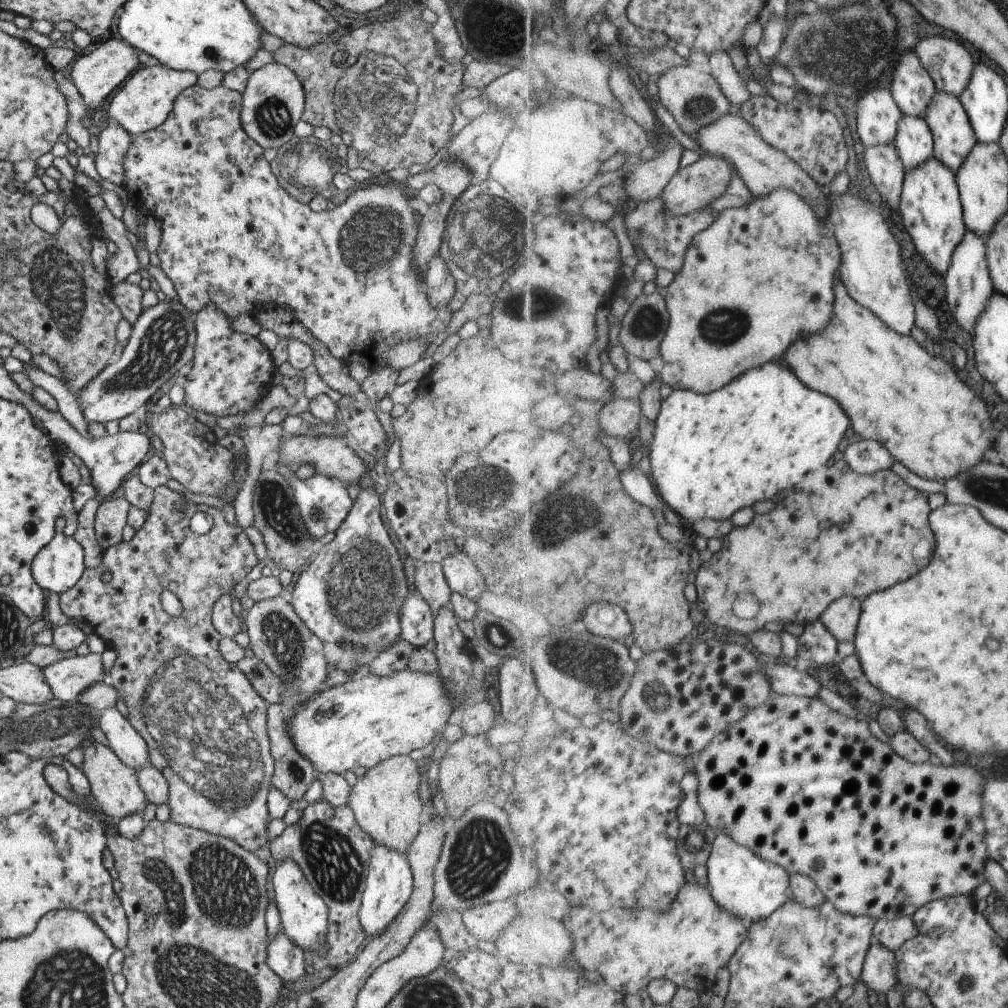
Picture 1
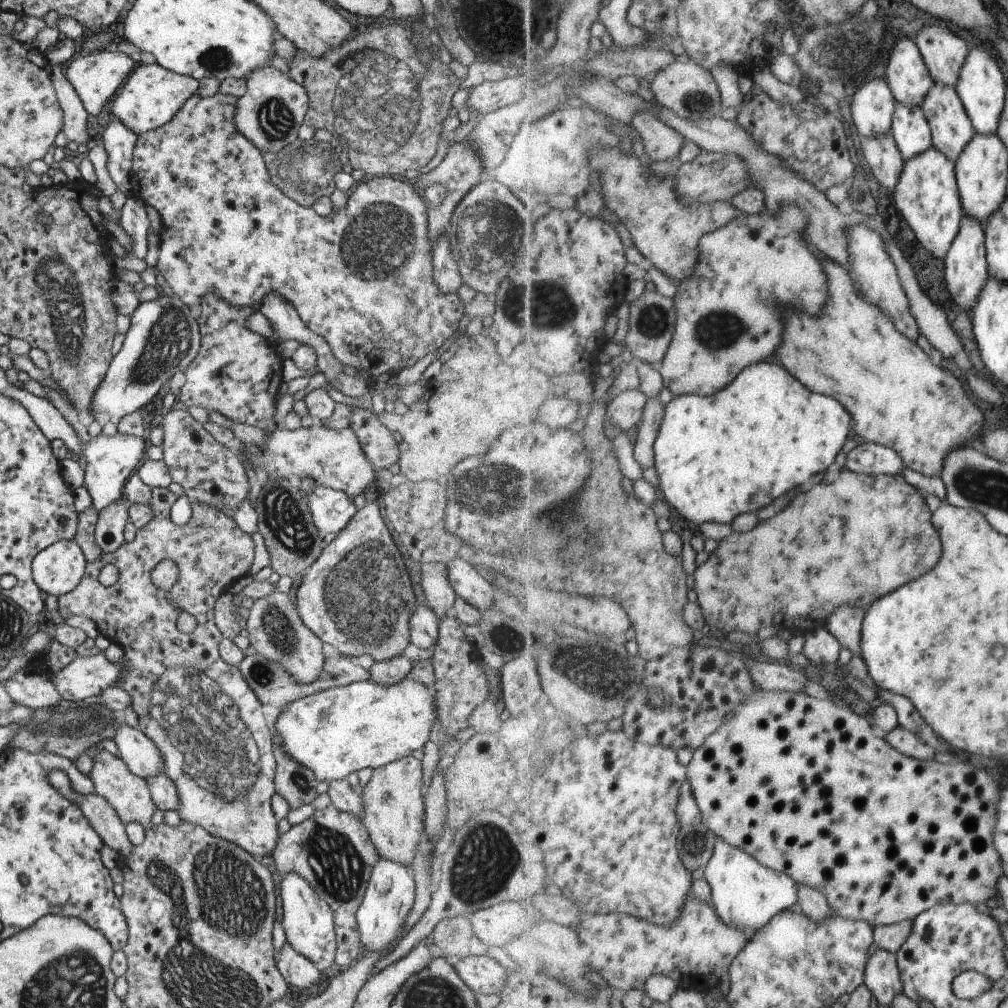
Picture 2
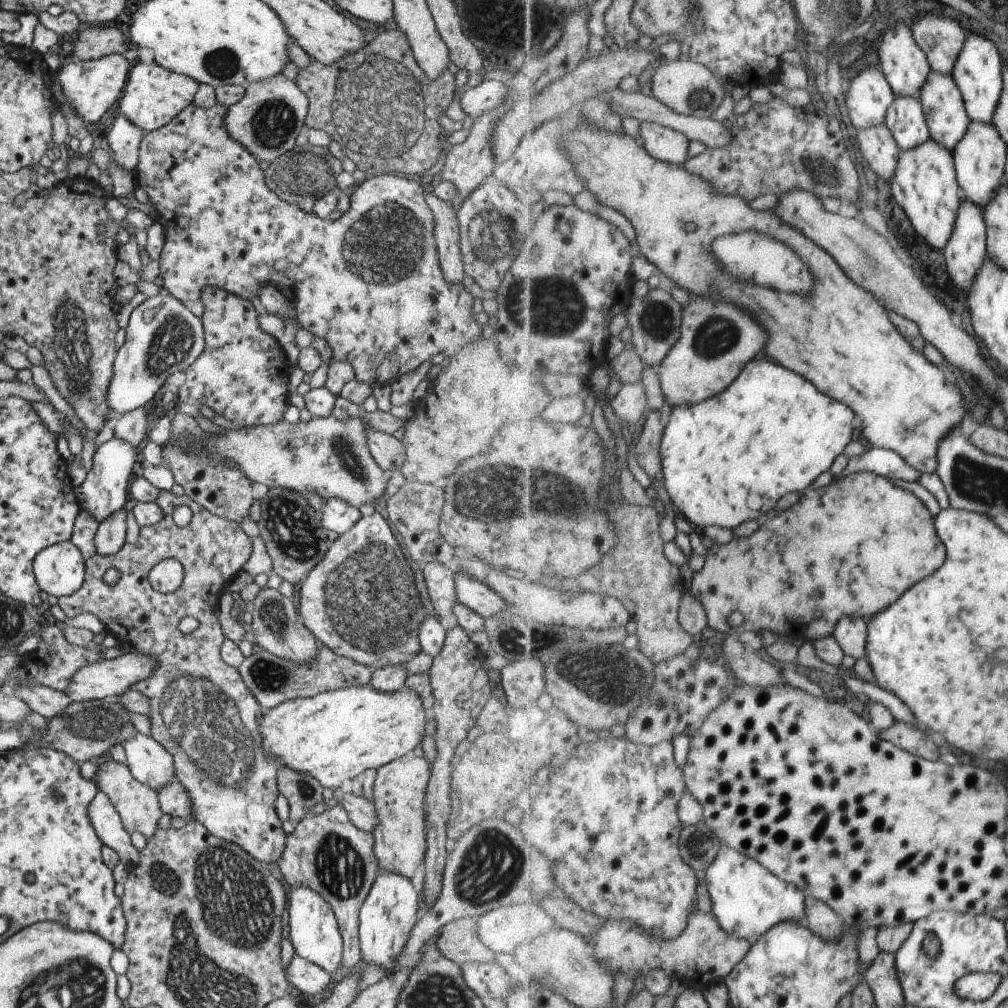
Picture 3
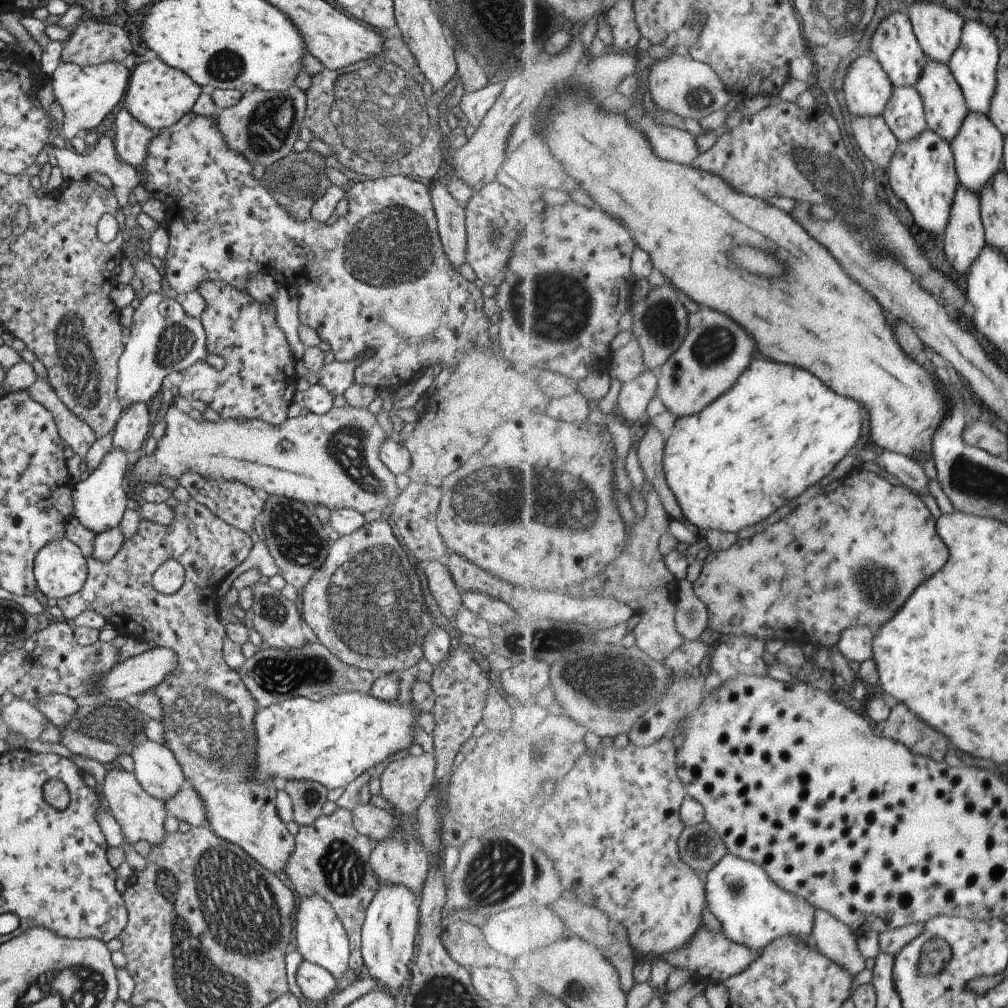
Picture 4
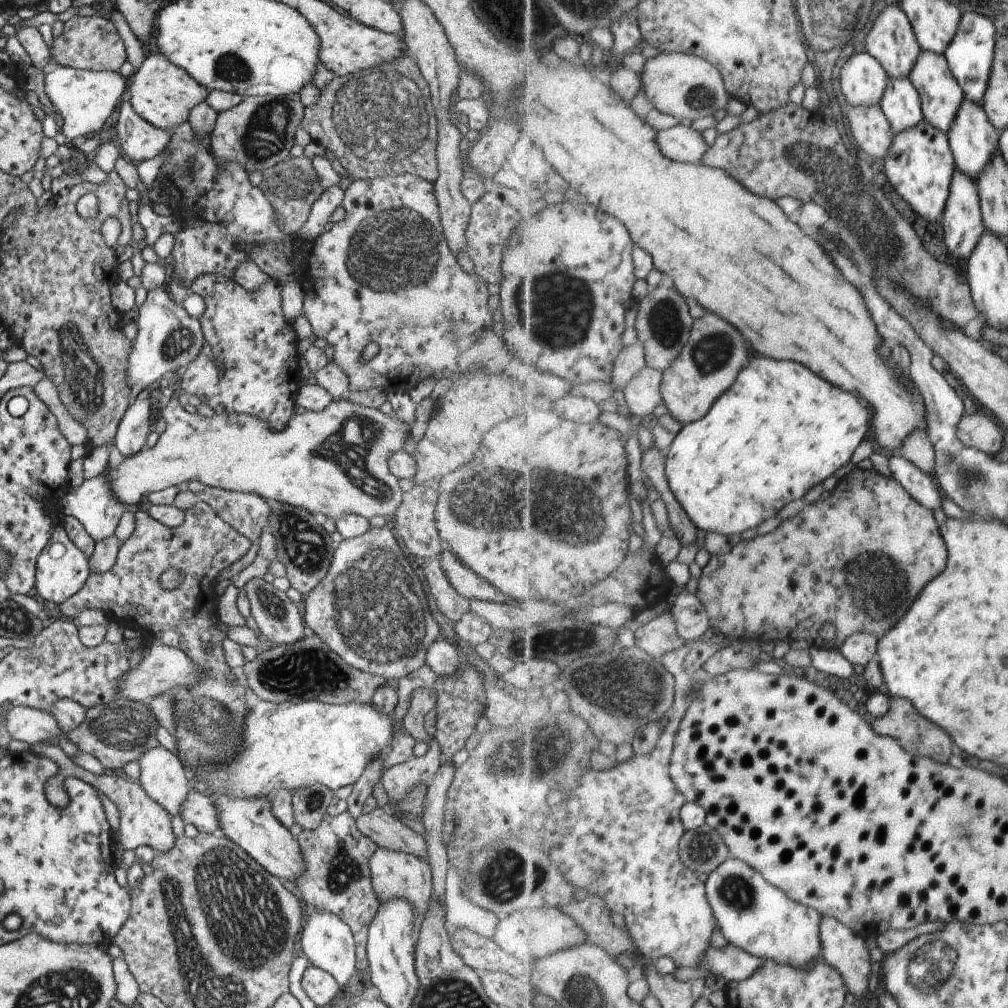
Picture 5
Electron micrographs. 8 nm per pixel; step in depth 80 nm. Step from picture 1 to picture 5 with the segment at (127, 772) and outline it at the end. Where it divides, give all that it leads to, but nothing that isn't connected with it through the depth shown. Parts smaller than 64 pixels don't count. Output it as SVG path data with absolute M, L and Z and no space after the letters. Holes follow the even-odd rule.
M42 742L32 743L29 746L29 751L36 755L43 756L57 766L57 772L55 776L43 780L43 794L45 800L56 806L57 808L63 808L67 806L69 798L63 790L63 780L65 778L76 778L88 783L96 790L99 790L101 794L105 794L119 811L119 829L117 840L121 843L121 848L113 847L113 866L116 867L120 864L120 857L123 850L135 850L138 846L145 845L152 848L155 854L166 853L171 850L171 847L175 842L175 835L171 831L171 825L169 820L171 819L164 808L161 808L159 803L156 803L142 788L138 781L131 779L125 780L125 778L118 778L115 774L107 776L105 774L91 774L82 767L76 765L72 760L67 757L58 745L45 744Z

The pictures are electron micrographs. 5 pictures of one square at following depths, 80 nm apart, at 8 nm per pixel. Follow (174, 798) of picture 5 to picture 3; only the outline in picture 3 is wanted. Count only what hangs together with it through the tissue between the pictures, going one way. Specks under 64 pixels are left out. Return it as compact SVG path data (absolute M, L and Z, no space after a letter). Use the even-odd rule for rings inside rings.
M139 732L122 745L126 765L131 776L155 792L177 780L174 778L174 762L167 752L151 736Z

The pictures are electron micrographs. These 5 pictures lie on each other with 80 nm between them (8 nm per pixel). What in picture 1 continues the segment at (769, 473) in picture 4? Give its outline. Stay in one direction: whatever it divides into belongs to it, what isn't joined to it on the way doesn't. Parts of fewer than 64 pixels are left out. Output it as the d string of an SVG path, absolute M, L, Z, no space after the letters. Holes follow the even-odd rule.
M771 362L767 366L761 368L753 368L747 374L739 376L735 382L731 382L729 386L725 386L721 390L714 393L701 394L689 389L673 390L673 392L662 402L662 409L654 430L654 439L649 446L649 464L653 480L655 480L656 489L663 497L668 506L683 519L690 521L692 524L705 519L715 519L716 521L727 520L731 518L737 510L741 508L751 508L755 506L759 500L769 500L775 494L783 492L783 490L791 490L802 485L805 479L813 476L816 472L821 472L827 468L831 462L835 452L839 450L841 444L841 436L845 438L847 430L851 426L849 416L845 414L845 410L839 410L837 400L833 400L831 396L825 396L821 392L809 390L787 366L781 366L777 362Z

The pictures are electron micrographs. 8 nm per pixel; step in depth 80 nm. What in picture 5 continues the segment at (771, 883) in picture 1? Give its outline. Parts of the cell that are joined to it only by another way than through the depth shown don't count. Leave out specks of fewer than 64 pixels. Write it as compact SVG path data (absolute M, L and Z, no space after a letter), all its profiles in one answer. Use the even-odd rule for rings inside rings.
M730 856L720 864L711 875L708 875L706 893L714 910L718 928L729 944L734 944L757 958L764 958L765 962L775 961L782 965L789 965L796 969L811 969L822 956L822 914L814 908L795 902L794 899L771 884L764 875L745 861Z

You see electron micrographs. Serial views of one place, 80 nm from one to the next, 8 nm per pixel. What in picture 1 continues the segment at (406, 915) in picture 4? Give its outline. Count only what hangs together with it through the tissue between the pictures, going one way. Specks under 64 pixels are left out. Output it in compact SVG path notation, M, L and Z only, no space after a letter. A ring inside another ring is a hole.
M373 844L373 850L367 860L367 877L365 878L363 895L360 900L357 918L359 925L369 940L373 936L379 936L385 932L385 928L391 924L395 914L403 908L407 898L412 892L412 873L405 854L397 850L389 850L385 846Z

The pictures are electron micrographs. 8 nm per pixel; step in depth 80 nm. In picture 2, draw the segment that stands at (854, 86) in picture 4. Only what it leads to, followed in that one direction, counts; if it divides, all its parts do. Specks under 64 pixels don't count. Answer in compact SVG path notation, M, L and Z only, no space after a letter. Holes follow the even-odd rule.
M885 79L867 80L853 95L850 108L860 138L892 134L897 108L898 102Z

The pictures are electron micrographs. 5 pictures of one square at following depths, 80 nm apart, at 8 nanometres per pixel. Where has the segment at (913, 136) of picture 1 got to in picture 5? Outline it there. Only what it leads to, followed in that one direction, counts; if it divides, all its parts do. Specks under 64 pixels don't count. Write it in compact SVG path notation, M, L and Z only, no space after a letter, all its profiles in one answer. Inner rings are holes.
M890 77L880 105L890 119L895 134L920 125L925 119L922 97L909 77Z

